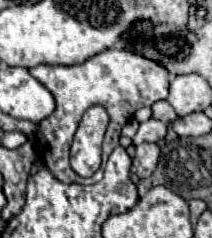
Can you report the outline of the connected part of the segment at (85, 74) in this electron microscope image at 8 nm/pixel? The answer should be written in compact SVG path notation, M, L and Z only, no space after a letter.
M119 48L103 50L101 54L89 58L83 64L35 66L29 72L55 96L57 102L55 112L39 124L41 134L37 136L37 144L39 144L39 156L45 162L45 166L51 170L51 174L57 180L65 184L95 184L103 176L103 170L99 170L91 178L79 178L77 174L71 174L69 168L69 146L73 142L77 124L89 106L101 104L109 110L111 120L103 142L103 166L105 166L109 154L119 146L121 128L131 120L135 110L141 106L153 106L159 100L167 100L169 94L169 72L161 64L145 56L139 56L131 50L119 50Z

